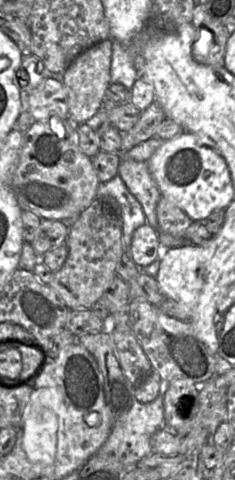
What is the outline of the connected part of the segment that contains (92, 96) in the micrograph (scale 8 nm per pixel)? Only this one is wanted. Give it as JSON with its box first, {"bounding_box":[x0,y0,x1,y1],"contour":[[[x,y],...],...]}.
{"bounding_box":[63,39,112,124],"contour":[[[112,39],[102,40],[80,53],[63,72],[67,91],[68,114],[79,124],[88,123],[102,107],[110,82]]]}

